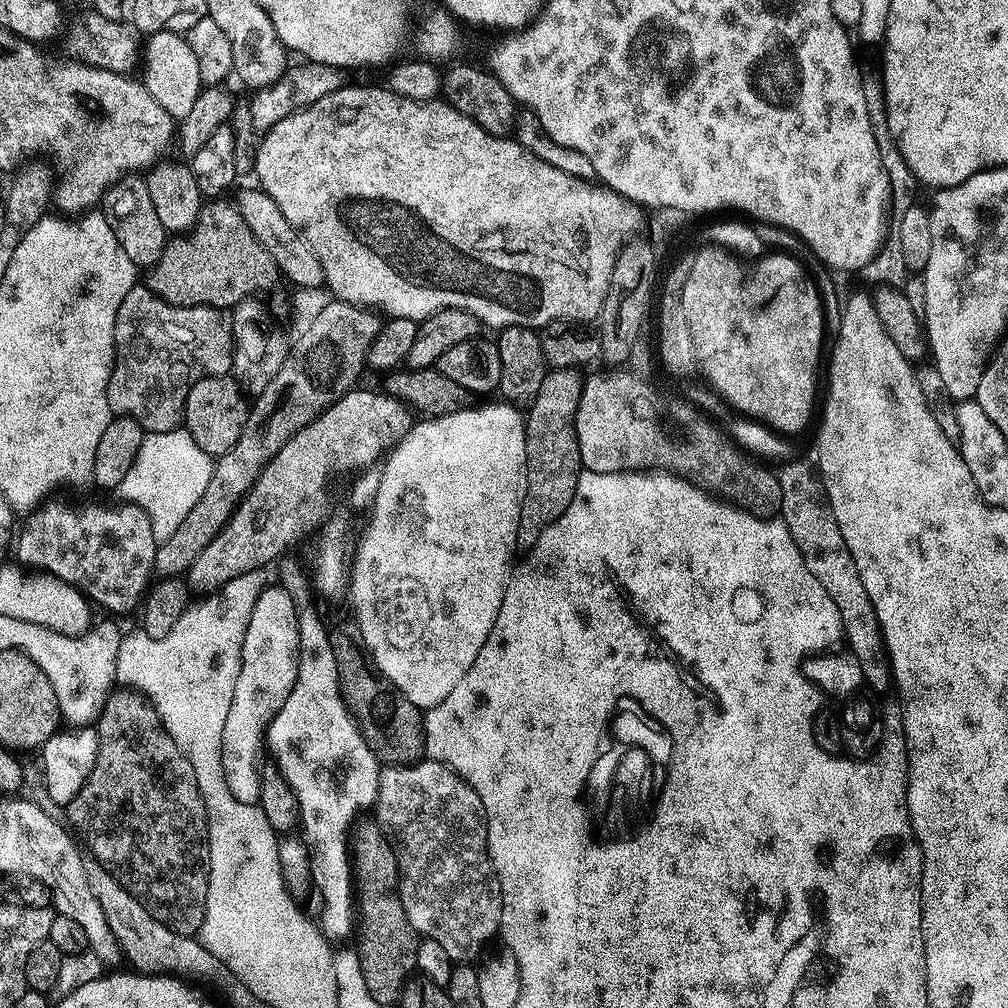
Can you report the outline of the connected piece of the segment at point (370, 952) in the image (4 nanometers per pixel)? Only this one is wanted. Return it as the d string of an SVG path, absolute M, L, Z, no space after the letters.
M368 824L361 833L370 836L357 837L354 846L354 868L358 885L358 908L364 914L358 955L362 974L366 977L366 990L386 1006L399 1005L414 973L417 971L418 946L421 937L417 936L400 897L400 871L396 855L379 825Z

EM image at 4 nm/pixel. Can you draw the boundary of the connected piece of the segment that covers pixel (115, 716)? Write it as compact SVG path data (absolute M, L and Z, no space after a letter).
M120 686L109 692L94 727L98 734L98 758L94 758L94 770L90 770L90 778L86 778L82 790L78 790L78 794L74 794L74 798L66 805L68 820L76 827L75 835L77 837L80 835L84 839L85 846L92 851L89 852L91 859L98 861L130 895L138 898L138 902L142 902L144 909L155 920L162 922L162 926L183 936L196 936L206 914L210 854L208 853L208 811L206 802L202 798L202 790L198 788L198 778L194 778L194 766L190 766L186 754L182 754L174 738L170 738L170 734L164 729L164 723L160 721L160 716L154 710L152 703L141 692L131 688Z

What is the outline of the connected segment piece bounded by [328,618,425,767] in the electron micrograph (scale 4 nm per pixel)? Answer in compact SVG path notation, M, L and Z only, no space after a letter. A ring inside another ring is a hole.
M355 619L340 620L336 625L328 628L330 646L334 650L334 662L338 662L338 678L340 679L340 693L344 695L344 705L348 707L357 720L364 741L371 748L377 760L388 767L390 765L408 765L417 763L424 751L424 723L421 709L416 708L402 693L390 683L378 670L368 652L366 638L362 638L362 630L356 625Z

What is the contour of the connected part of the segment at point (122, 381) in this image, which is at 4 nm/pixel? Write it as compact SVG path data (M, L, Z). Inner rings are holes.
M137 286L132 288L130 294L126 294L126 298L122 298L122 306L118 306L118 318L114 322L116 357L112 363L112 373L108 383L108 405L113 417L134 418L134 422L138 422L143 426L145 433L172 432L174 429L181 427L184 419L184 403L194 386L194 382L202 382L202 378L210 378L211 376L228 376L231 373L234 359L234 324L233 321L228 321L224 316L227 315L219 308L206 308L204 306L179 308L173 304L167 304L164 299L156 295L151 287Z

